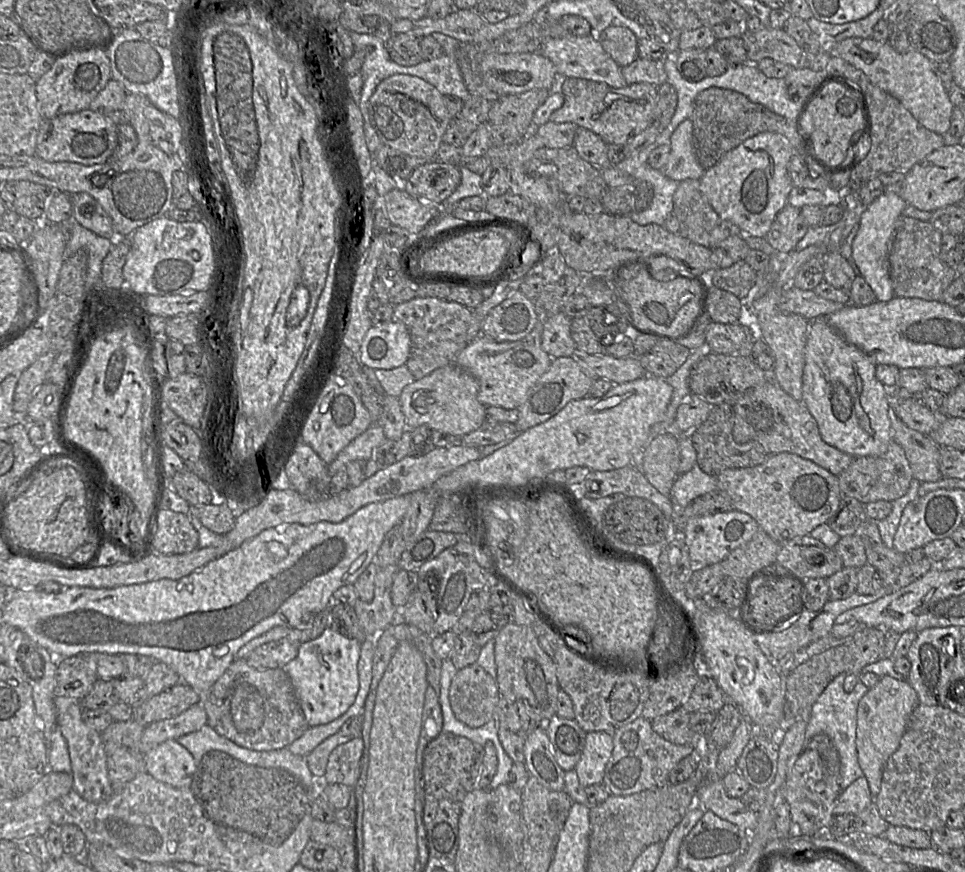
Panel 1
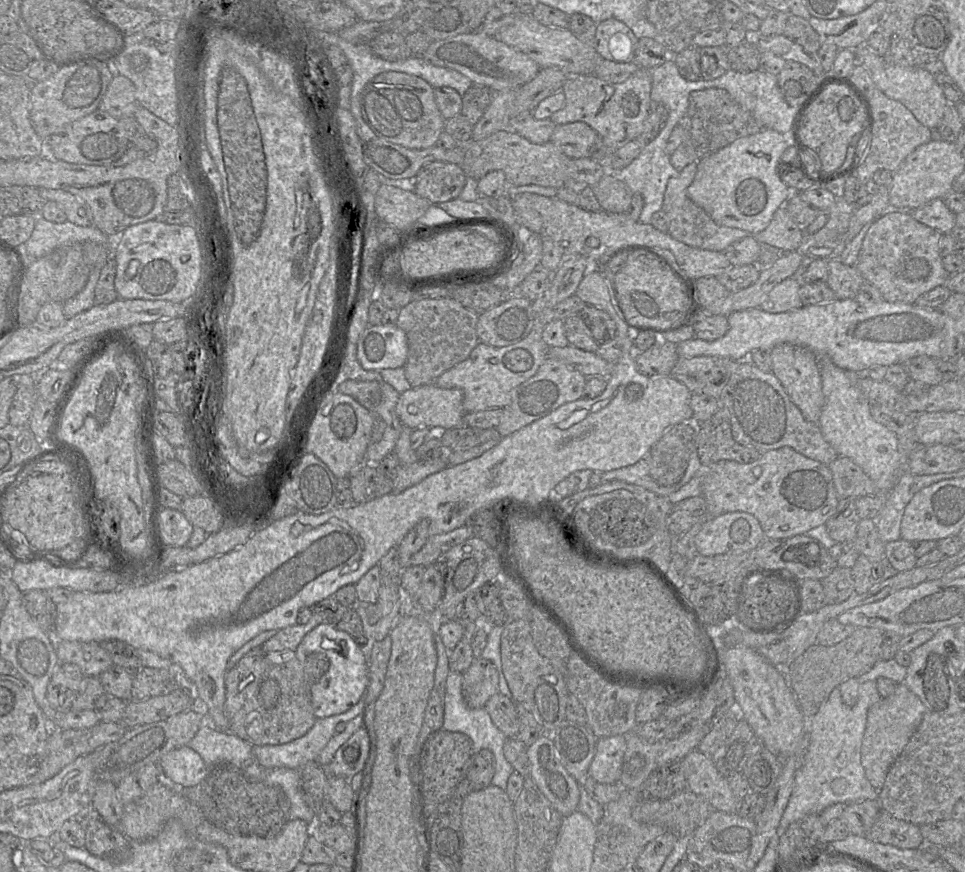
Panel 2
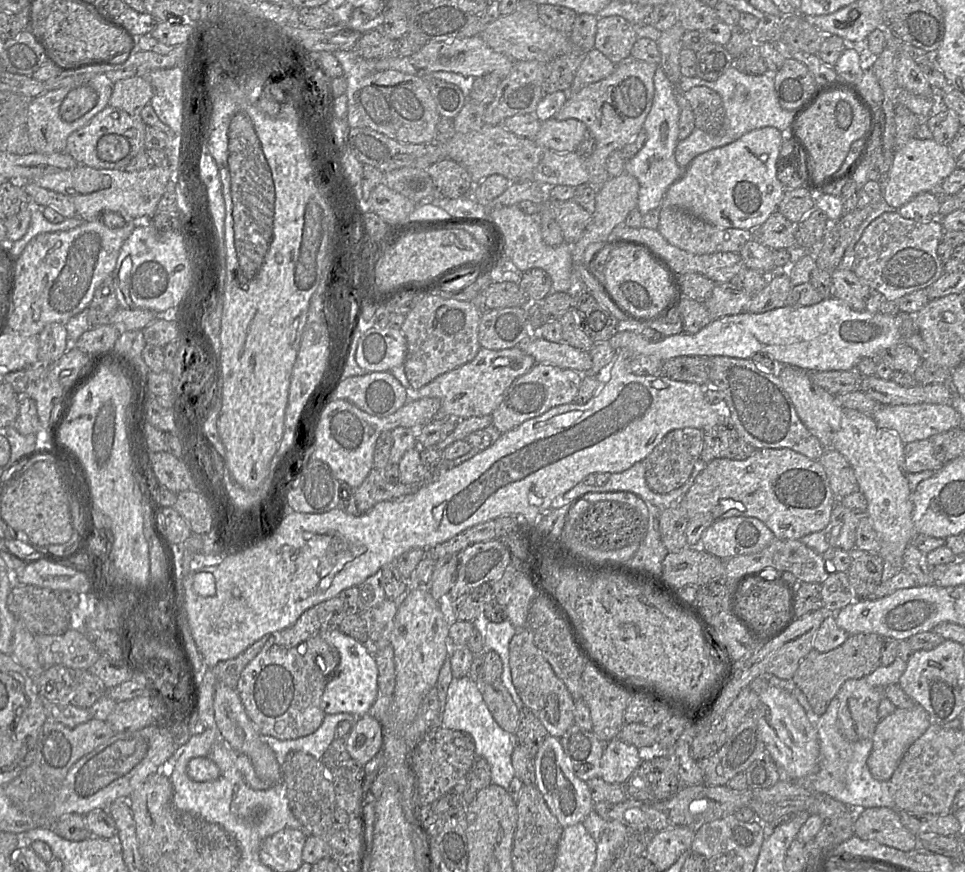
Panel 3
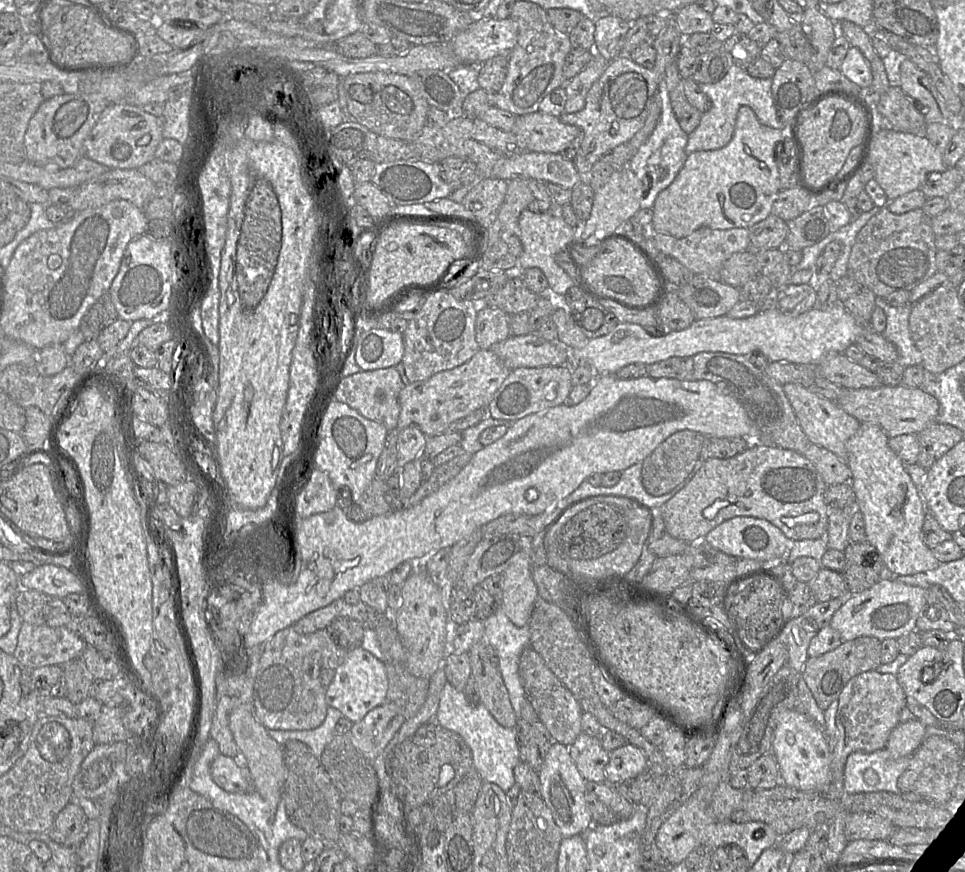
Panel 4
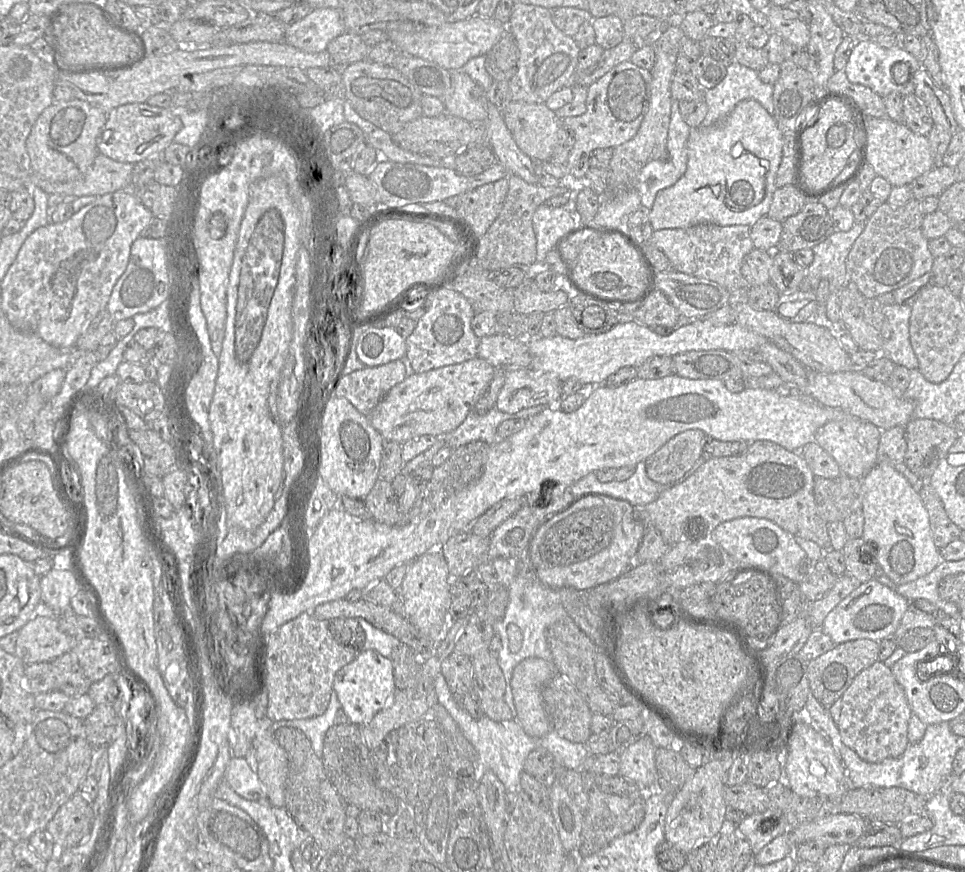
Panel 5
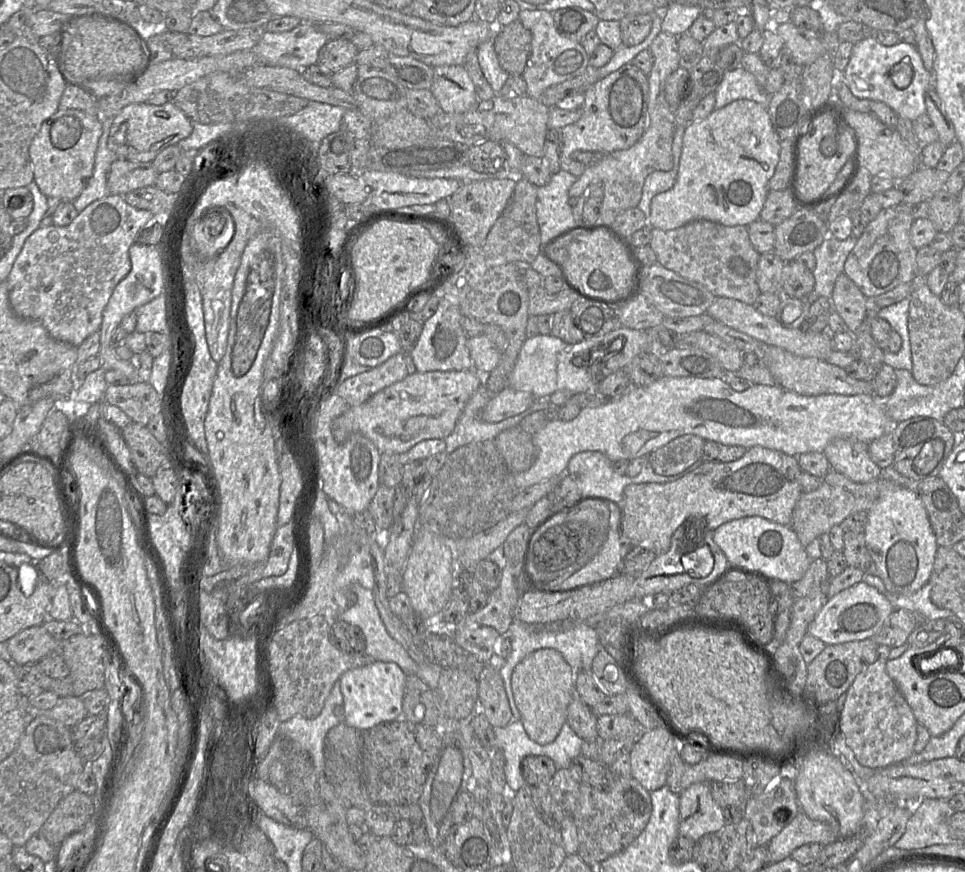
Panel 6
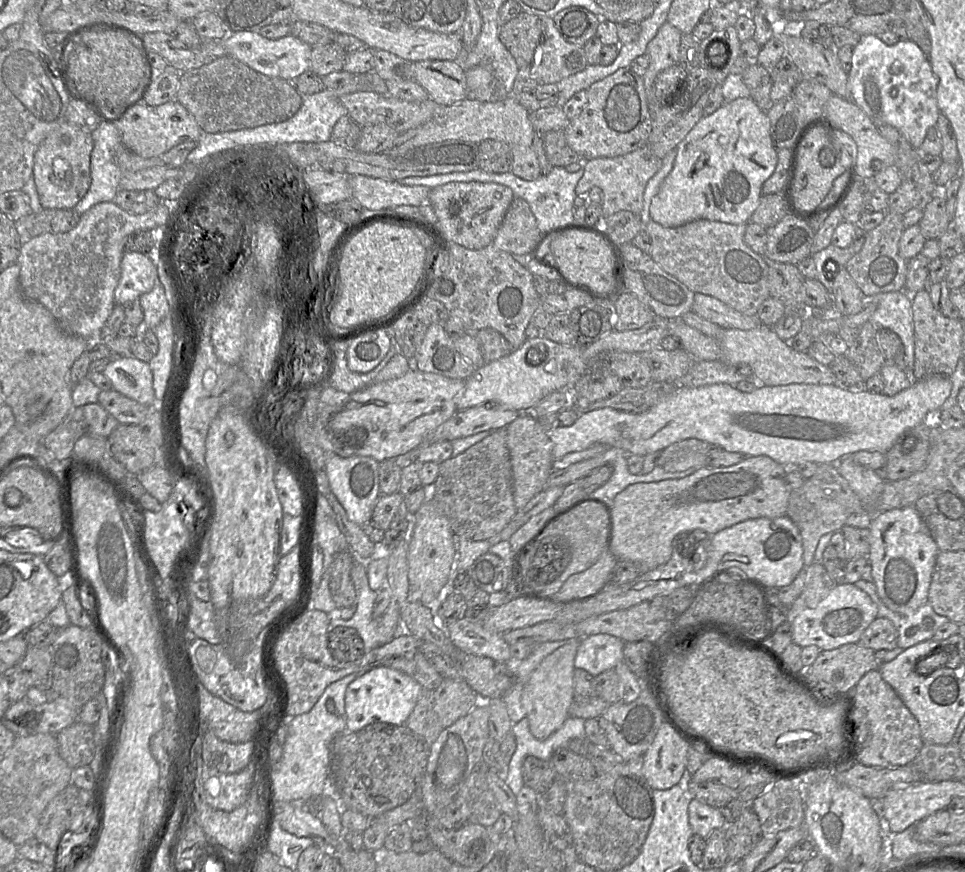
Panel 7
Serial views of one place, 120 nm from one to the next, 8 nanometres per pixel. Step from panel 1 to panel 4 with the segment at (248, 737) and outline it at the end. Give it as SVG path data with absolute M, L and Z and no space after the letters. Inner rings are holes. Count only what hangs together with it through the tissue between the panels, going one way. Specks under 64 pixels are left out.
M293 626L284 628L264 643L253 686L253 713L272 730L311 730L320 726L328 705L326 690L348 650L337 645L326 629L299 634Z

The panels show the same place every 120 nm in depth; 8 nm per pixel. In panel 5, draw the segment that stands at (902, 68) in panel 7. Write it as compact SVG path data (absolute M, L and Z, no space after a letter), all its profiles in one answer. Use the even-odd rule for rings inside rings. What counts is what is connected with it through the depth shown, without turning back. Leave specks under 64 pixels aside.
M856 40L844 72L850 82L867 86L880 96L886 96L890 93L898 93L905 96L914 94L913 75L920 68L921 64L901 46L883 48L875 40ZM898 62L903 62L909 67L909 79L904 84L895 83L892 76L892 67Z

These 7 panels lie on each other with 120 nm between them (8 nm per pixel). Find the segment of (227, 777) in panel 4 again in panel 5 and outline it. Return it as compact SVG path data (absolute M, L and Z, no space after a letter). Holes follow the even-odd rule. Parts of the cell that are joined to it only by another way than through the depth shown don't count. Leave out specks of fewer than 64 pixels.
M232 757L225 770L224 779L241 797L257 802L268 801L257 773L251 769L245 758Z

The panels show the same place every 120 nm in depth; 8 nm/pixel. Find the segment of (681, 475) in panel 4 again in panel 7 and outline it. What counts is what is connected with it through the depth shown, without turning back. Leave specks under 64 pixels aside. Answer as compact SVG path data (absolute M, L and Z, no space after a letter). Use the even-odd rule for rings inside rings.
M695 438L677 441L661 451L657 466L666 472L705 467L710 446L711 444Z

